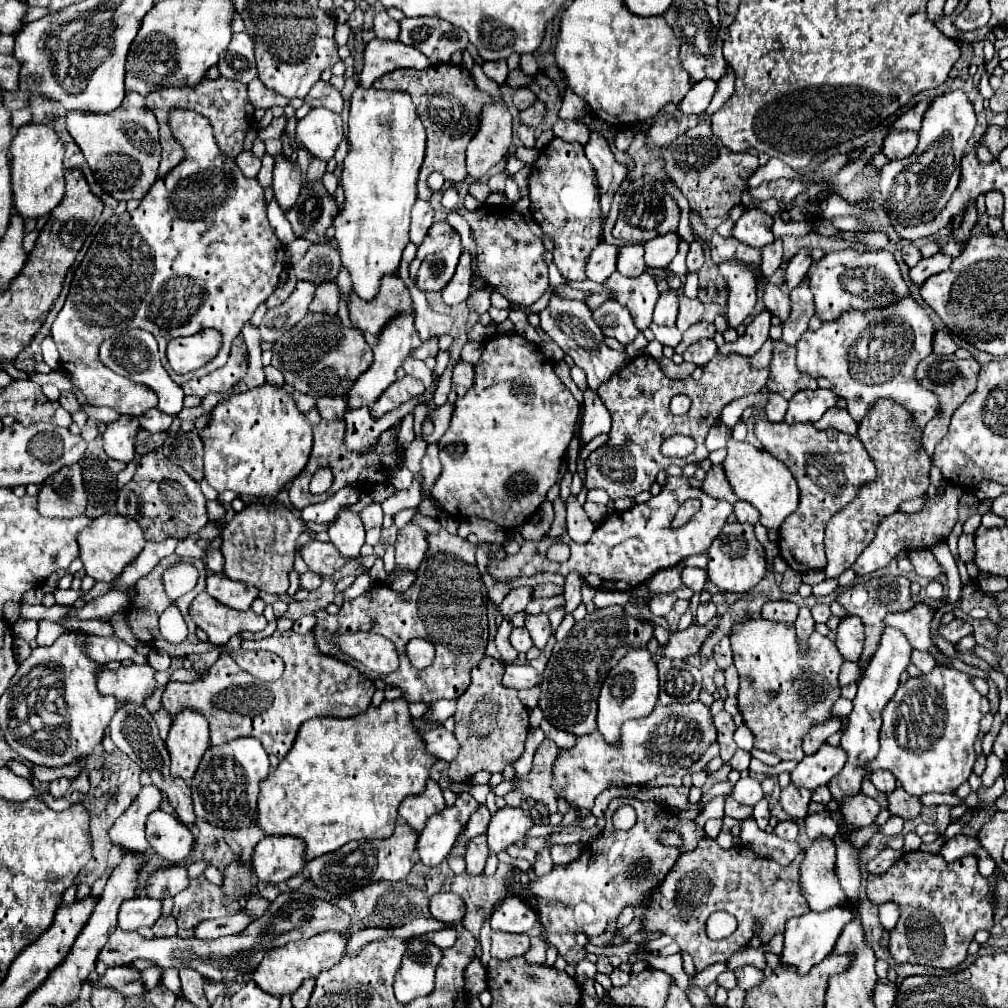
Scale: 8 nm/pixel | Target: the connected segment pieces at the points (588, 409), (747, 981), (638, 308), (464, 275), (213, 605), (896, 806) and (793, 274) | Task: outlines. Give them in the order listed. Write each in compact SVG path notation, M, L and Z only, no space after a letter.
M586 390L584 392L584 416L582 416L582 428L580 428L580 444L588 444L598 434L610 432L610 414L606 406L602 406L602 400L596 392Z
M740 966L740 968L736 968L734 974L738 978L738 986L746 992L760 986L764 980L764 972L760 968L754 968L754 966Z
M614 272L606 280L606 286L610 286L614 290L614 294L612 296L590 294L586 300L590 310L596 310L608 298L614 298L630 310L638 330L646 330L648 324L652 322L652 312L654 312L654 306L658 302L658 294L660 294L654 278L648 272L644 272L642 276L636 276L636 278L628 278L628 276Z
M464 250L452 280L442 290L442 300L448 306L456 306L456 304L460 304L460 302L464 302L468 298L468 294L470 294L470 276L472 276L470 262L472 262L470 260L470 252Z
M206 592L198 594L190 604L190 618L208 634L212 644L226 644L234 634L242 630L260 632L268 624L264 616L258 616L252 610L230 610L228 606L218 604Z
M896 788L892 794L888 794L888 810L894 816L910 820L910 818L916 818L920 814L922 802L918 796L910 796L902 788Z
M800 248L794 258L790 260L788 268L786 268L786 286L792 290L796 286L800 286L800 280L806 276L810 264L812 264L812 256L810 256L812 248Z

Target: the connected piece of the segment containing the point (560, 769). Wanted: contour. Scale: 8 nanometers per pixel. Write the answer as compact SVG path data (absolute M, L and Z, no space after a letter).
M700 700L690 702L690 704L668 704L668 706L656 706L654 712L646 718L640 720L630 720L622 726L622 746L612 748L606 746L602 734L592 732L586 736L578 736L578 742L574 748L564 750L558 754L554 768L552 768L552 790L558 796L564 796L566 802L576 804L580 808L592 808L596 796L604 790L604 788L626 788L632 784L646 784L650 780L654 780L656 776L672 776L682 768L690 768L694 762L700 760L700 756L704 754L704 750L716 742L716 726L714 726L714 718L710 714L710 706L704 706Z

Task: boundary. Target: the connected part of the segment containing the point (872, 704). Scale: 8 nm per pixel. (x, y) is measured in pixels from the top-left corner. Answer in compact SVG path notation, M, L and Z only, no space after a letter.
M884 628L880 644L870 660L870 666L864 672L864 678L858 682L858 694L854 698L854 710L850 712L850 722L848 728L842 734L842 742L840 746L848 752L848 762L844 766L844 770L830 780L828 788L834 796L834 800L838 804L842 804L842 798L854 796L860 792L860 784L866 778L866 770L862 770L862 764L868 762L870 758L874 758L878 754L878 734L880 734L880 714L884 710L884 706L892 700L896 688L898 688L898 680L900 674L908 668L910 664L910 654L912 654L912 646L908 642L908 638L904 636L902 630L898 628Z

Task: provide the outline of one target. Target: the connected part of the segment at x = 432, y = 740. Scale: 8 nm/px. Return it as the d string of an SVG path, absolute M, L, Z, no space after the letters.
M442 726L430 732L422 730L420 734L422 734L422 740L426 742L426 752L430 752L432 756L452 762L454 754L458 754L458 740L454 738L452 732L444 730Z

